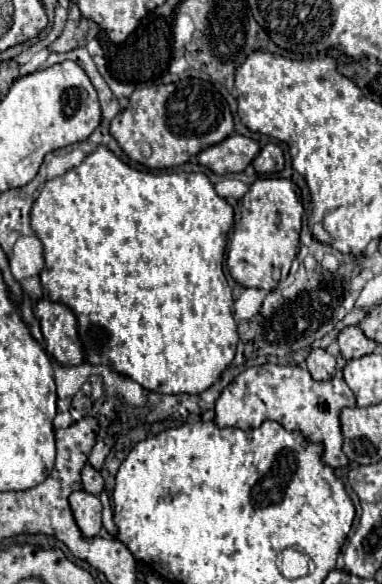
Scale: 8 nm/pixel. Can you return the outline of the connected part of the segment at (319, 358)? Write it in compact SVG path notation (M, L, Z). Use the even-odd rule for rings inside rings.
M313 349L307 357L307 367L315 381L329 381L335 375L335 357L325 349Z

